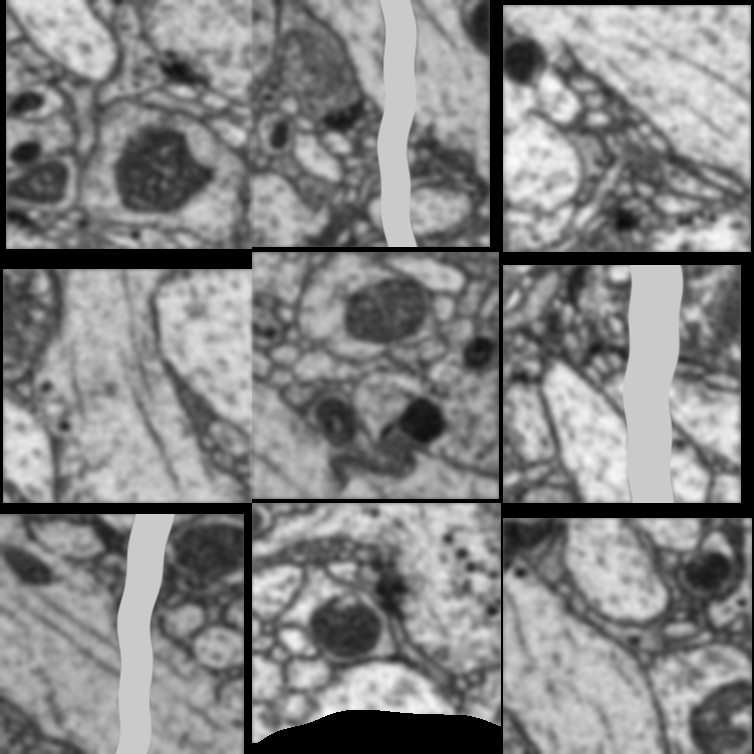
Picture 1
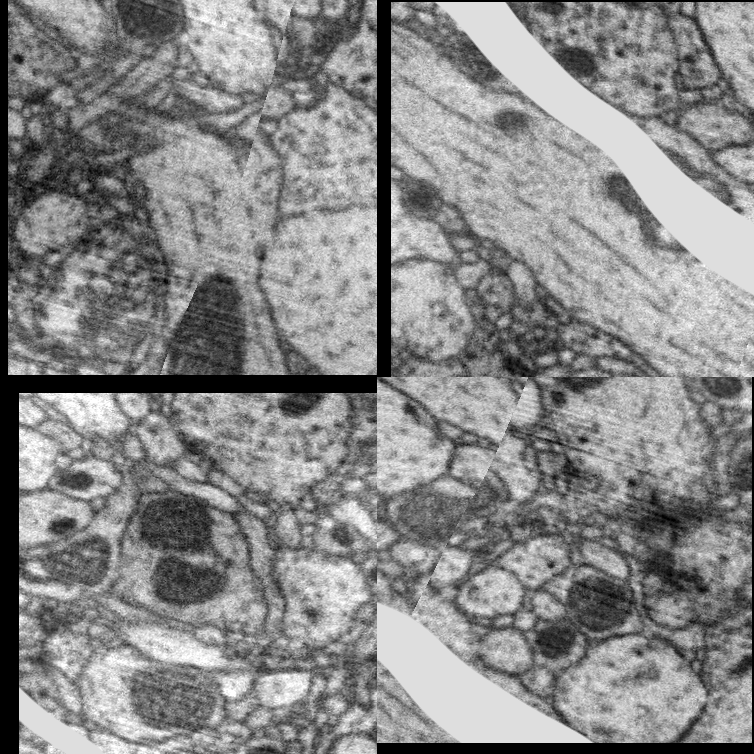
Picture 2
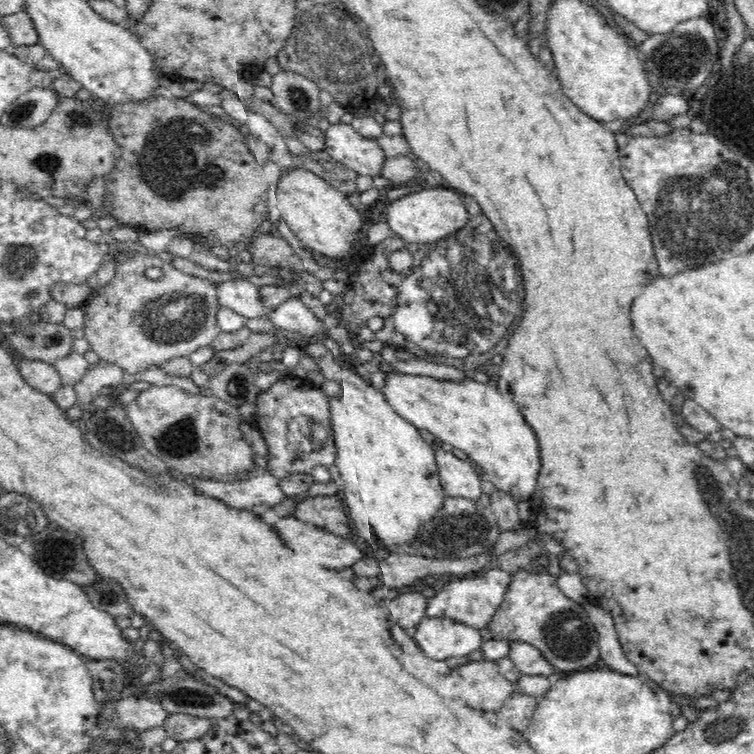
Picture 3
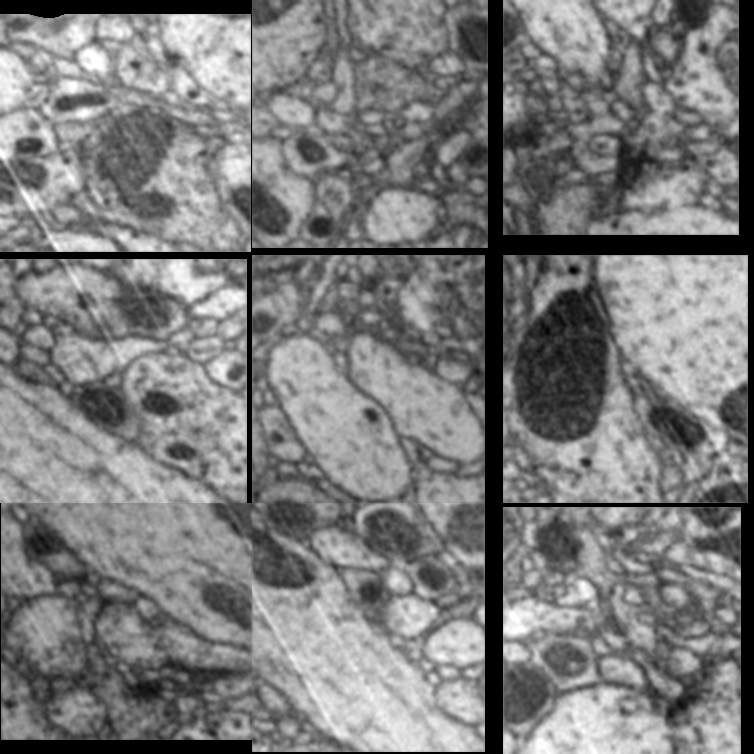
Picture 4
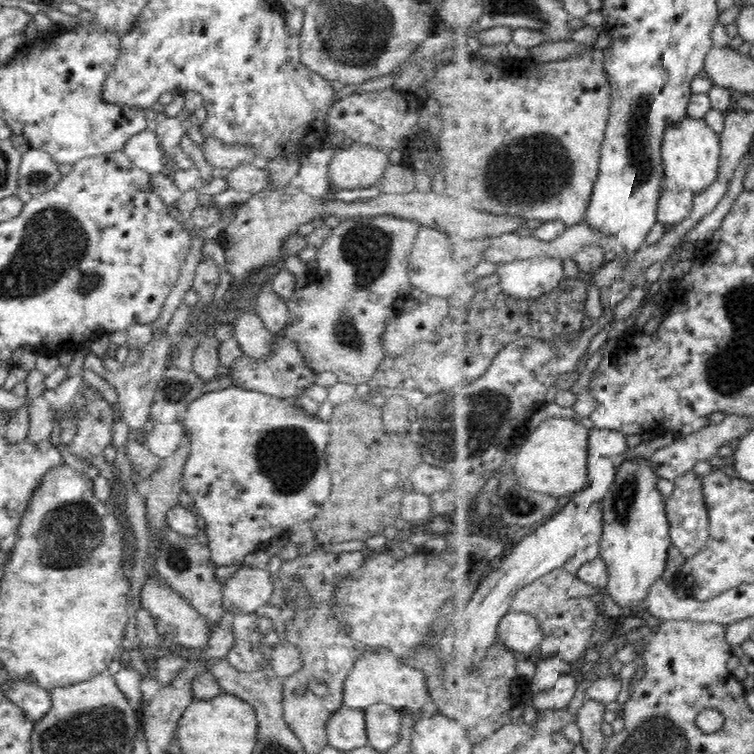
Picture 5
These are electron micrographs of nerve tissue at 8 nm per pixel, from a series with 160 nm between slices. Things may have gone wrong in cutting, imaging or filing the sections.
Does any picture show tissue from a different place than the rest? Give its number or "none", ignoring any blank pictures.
5

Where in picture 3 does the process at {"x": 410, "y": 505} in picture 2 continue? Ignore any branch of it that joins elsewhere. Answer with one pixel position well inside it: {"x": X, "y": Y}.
{"x": 462, "y": 528}

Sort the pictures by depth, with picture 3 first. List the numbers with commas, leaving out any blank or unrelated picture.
3, 1, 2, 4

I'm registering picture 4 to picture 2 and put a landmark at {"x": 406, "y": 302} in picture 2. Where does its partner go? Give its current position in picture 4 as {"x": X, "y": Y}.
{"x": 27, "y": 643}

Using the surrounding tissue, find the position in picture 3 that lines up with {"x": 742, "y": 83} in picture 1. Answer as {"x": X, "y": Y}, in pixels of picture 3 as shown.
{"x": 260, "y": 605}

